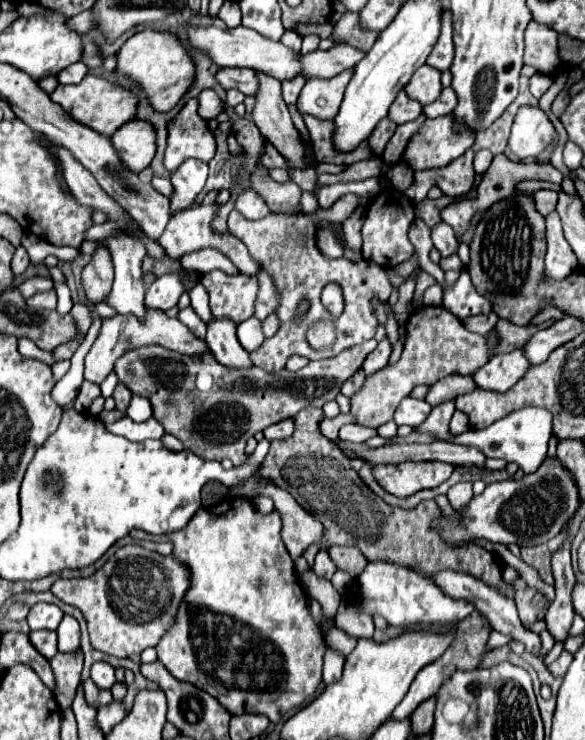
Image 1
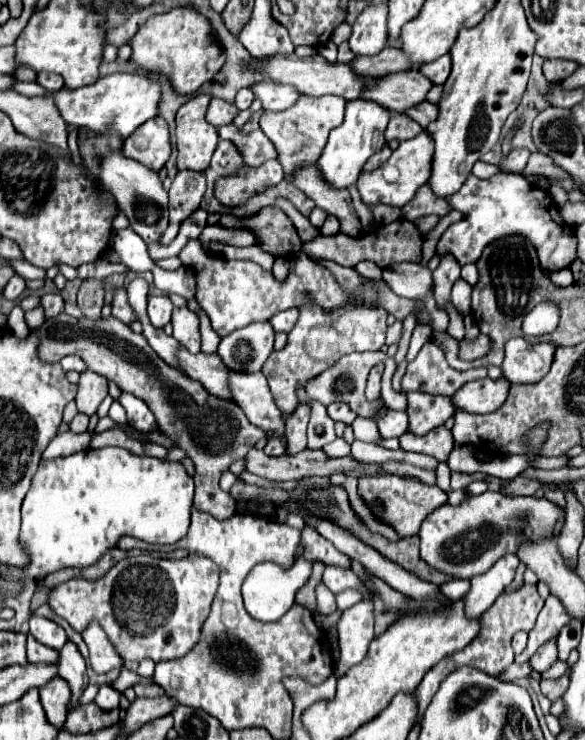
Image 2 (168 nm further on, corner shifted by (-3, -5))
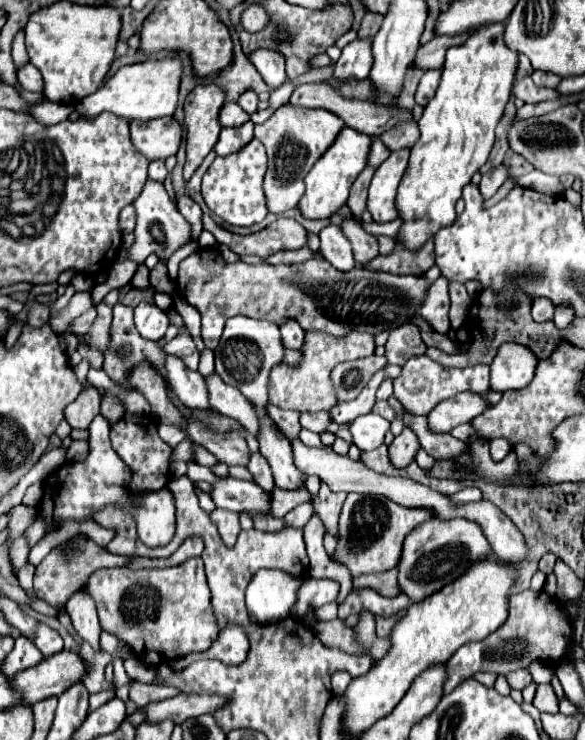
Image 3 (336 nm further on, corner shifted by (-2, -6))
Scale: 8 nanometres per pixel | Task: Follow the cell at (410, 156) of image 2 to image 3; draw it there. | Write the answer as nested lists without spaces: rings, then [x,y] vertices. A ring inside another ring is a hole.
[[[401,148],[397,152],[391,152],[391,156],[375,170],[367,200],[367,210],[371,212],[375,222],[389,222],[397,218],[395,196],[399,182],[407,172],[407,164],[409,148]]]

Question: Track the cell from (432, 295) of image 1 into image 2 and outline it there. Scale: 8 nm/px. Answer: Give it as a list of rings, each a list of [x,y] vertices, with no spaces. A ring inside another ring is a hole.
[[[448,303],[448,307],[446,307],[446,313],[450,315],[450,325],[448,325],[448,335],[452,335],[454,339],[464,339],[465,327],[464,321],[462,321],[462,317],[454,311],[454,307],[452,307],[452,303]]]

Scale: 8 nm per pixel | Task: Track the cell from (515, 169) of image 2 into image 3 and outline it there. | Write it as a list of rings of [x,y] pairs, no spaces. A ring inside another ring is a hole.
[[[505,164],[495,166],[487,174],[483,174],[483,178],[481,178],[481,194],[483,194],[483,198],[491,198],[507,178],[511,178],[511,174],[509,174],[509,168]]]

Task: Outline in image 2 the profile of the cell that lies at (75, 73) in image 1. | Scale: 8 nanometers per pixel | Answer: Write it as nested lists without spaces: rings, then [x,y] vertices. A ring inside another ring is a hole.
[[[38,73],[36,83],[42,85],[46,91],[60,91],[64,87],[62,77],[58,77],[56,73]]]

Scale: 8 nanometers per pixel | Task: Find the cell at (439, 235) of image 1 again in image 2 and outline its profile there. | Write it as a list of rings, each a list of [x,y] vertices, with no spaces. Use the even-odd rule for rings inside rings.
[[[452,255],[442,257],[438,269],[434,271],[434,299],[438,309],[446,309],[450,301],[450,289],[458,279],[460,279],[460,265],[456,263],[456,259]]]

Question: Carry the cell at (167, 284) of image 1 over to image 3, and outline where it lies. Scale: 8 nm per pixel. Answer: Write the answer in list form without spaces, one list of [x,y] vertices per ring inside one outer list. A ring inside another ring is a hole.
[[[141,302],[135,308],[135,324],[137,324],[137,330],[143,338],[157,342],[165,336],[167,326],[169,326],[169,318],[167,318],[167,312],[161,310],[157,304]]]

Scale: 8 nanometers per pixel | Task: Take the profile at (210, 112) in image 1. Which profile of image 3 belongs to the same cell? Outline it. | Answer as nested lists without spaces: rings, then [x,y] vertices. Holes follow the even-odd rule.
[[[225,104],[221,110],[219,110],[219,124],[221,126],[239,126],[239,124],[243,124],[243,122],[247,122],[249,120],[249,114],[241,108],[241,106],[237,106],[237,104]]]

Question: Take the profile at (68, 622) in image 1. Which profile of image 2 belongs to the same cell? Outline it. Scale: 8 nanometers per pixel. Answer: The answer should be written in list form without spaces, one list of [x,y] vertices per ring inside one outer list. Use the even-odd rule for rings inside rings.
[[[66,643],[60,651],[58,659],[58,675],[68,683],[70,687],[70,701],[68,701],[68,711],[78,707],[78,701],[88,685],[88,675],[86,675],[86,663],[74,643]]]

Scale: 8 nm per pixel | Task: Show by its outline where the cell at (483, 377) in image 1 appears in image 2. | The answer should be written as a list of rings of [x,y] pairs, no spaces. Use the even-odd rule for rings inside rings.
[[[488,377],[480,381],[470,381],[452,395],[452,405],[456,411],[464,409],[466,413],[476,415],[492,413],[504,403],[508,389],[510,383],[504,377],[498,381],[492,381]]]

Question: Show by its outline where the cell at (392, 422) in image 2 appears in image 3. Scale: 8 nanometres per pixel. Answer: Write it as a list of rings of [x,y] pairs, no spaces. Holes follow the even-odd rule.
[[[365,414],[355,418],[351,424],[351,434],[353,434],[353,444],[359,446],[359,450],[375,450],[377,446],[383,444],[385,434],[389,432],[391,422],[377,414]]]

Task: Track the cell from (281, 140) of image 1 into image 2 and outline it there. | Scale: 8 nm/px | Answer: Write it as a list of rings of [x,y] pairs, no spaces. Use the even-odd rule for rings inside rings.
[[[312,165],[308,169],[300,169],[294,173],[292,183],[304,191],[316,207],[324,209],[326,213],[340,219],[340,231],[348,237],[360,237],[364,235],[364,229],[360,225],[360,219],[352,207],[352,199],[348,189],[332,189],[318,173],[318,167]]]

